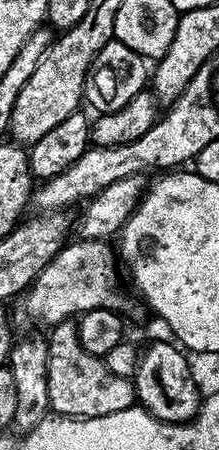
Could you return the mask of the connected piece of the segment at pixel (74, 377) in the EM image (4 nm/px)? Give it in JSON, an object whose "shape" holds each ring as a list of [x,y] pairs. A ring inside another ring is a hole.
{"shape":[[[74,319],[61,321],[50,329],[51,336],[46,337],[49,350],[47,366],[47,382],[49,384],[49,408],[56,416],[73,416],[76,418],[97,418],[105,414],[117,414],[117,410],[125,410],[136,403],[135,385],[126,376],[118,376],[107,369],[103,360],[89,354],[85,346],[81,346],[79,329]]]}

